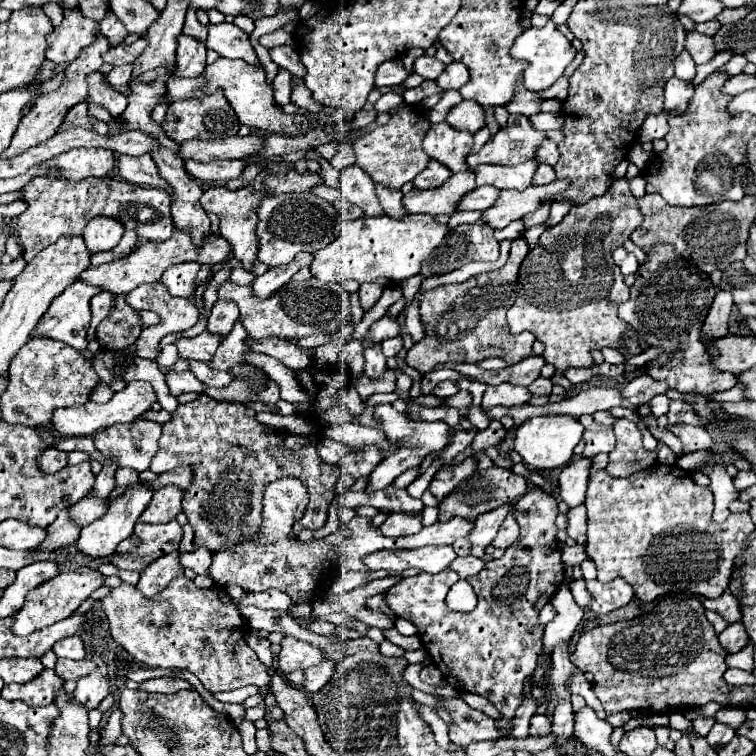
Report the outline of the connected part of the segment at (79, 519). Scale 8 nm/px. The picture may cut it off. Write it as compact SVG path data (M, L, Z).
M82 498L76 504L72 504L68 508L68 518L78 524L78 526L86 526L92 520L100 518L104 514L106 508L106 500L96 500L96 498Z

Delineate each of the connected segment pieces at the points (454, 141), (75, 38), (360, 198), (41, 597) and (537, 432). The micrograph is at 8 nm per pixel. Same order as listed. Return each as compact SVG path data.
M448 122L432 124L422 142L424 152L446 164L452 172L460 172L466 166L466 156L472 148L472 134L452 128Z
M80 6L64 8L64 20L60 26L56 26L48 36L48 50L46 58L58 64L72 62L82 48L92 44L96 40L96 28L98 22L84 16Z
M348 166L342 170L340 192L348 198L348 202L360 206L366 216L382 216L384 214L380 200L376 198L376 186L362 168Z
M76 566L70 570L60 570L52 580L40 584L32 592L28 592L24 606L20 608L20 612L14 618L12 632L16 632L18 636L28 636L34 630L46 628L62 618L68 618L86 598L90 598L90 594L94 590L104 586L104 580L106 580L106 576L102 576L96 568L90 568L90 566Z
M534 416L514 430L514 450L530 468L556 470L572 460L574 446L582 438L582 430L582 424L574 416Z

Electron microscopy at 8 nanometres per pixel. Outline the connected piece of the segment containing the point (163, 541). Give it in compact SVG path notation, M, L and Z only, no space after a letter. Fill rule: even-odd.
M176 520L168 524L138 522L134 534L122 540L116 548L116 552L124 550L124 556L120 560L112 560L112 564L122 570L142 572L146 564L178 550L180 540L182 540L182 526Z

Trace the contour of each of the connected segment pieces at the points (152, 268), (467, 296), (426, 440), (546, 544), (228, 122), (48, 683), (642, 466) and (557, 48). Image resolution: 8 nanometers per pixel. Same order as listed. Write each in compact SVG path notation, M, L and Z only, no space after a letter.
M174 228L170 240L164 242L142 242L134 252L130 252L130 256L120 258L120 260L112 260L108 264L96 266L96 268L88 268L86 272L80 274L78 280L88 282L92 286L100 286L102 290L114 292L114 294L128 294L132 288L144 284L144 282L156 282L160 280L160 276L164 274L164 270L168 266L180 264L180 262L200 262L200 264L216 264L216 262L224 262L230 256L230 244L228 240L224 240L218 234L210 234L204 238L204 242L200 246L196 246L192 242L190 232L178 230Z
M524 238L512 240L508 262L494 272L478 274L460 284L444 284L434 290L424 290L420 294L420 320L426 326L426 336L414 346L416 358L406 358L410 368L426 374L440 364L476 364L484 358L502 358L508 364L516 364L532 354L534 336L524 332L512 336L506 324L506 310L516 298L516 276L518 268L528 254L528 244Z
M376 404L376 406L374 406L374 416L380 418L378 426L380 426L382 432L386 434L388 442L398 444L398 448L396 448L390 456L386 456L386 458L374 468L374 472L370 474L368 488L366 488L368 492L382 490L382 488L390 486L396 476L400 476L400 474L406 472L408 468L418 468L426 456L436 454L438 450L442 450L442 448L448 444L448 430L450 430L450 426L448 426L446 422L442 422L442 420L416 422L416 420L410 420L406 414L396 412L396 410L392 408L392 404Z
M540 488L532 490L532 492L524 494L514 504L514 510L516 510L516 522L520 524L518 540L506 548L502 558L486 562L482 572L466 578L474 586L474 592L478 596L478 606L474 608L474 612L460 614L460 612L448 610L444 598L446 598L450 586L460 580L460 576L450 568L446 568L438 574L422 572L412 578L400 578L386 592L388 608L392 608L392 612L396 616L410 620L418 628L422 646L428 652L432 664L436 668L440 668L444 680L460 692L462 690L474 692L474 694L488 698L502 712L504 718L500 720L500 728L504 728L504 736L508 734L508 730L512 726L516 708L524 700L524 690L522 690L524 680L534 672L538 652L542 650L542 630L536 630L538 628L538 612L544 608L544 604L550 602L552 594L564 582L564 566L560 560L560 546L556 540L556 524L554 524L556 514L558 514L558 502L554 500L554 496L546 494Z
M218 90L214 94L208 94L208 96L202 96L202 98L186 98L186 100L172 102L168 106L166 118L162 122L164 134L168 138L172 138L174 142L182 142L182 140L190 140L190 138L198 138L198 140L228 138L228 136L236 136L238 128L240 128L238 116L232 110L232 106L226 100L222 90Z
M42 670L42 674L28 684L6 684L2 688L2 696L6 700L22 700L28 706L48 706L62 688L64 680L60 680L54 670Z
M618 418L614 422L616 432L616 448L610 452L610 462L606 466L606 472L614 478L630 476L632 472L646 470L657 459L659 445L652 452L646 452L642 448L642 434L638 426L630 420Z
M548 20L548 24L542 28L530 26L528 30L524 30L524 34L516 38L510 54L516 60L524 60L530 64L530 68L526 68L526 72L524 72L524 86L528 90L546 90L558 80L558 76L562 76L566 66L574 60L576 50L572 46L572 42L558 30L558 26L552 20Z

